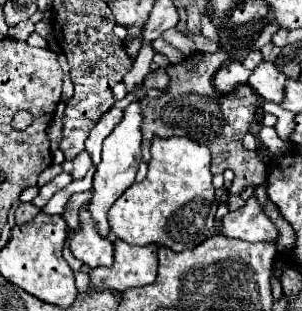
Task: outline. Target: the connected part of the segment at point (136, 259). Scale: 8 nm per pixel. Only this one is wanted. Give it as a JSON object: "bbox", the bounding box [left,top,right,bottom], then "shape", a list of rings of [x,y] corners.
{"bbox":[91,241,157,291],"shape":[[[115,241],[115,261],[111,267],[91,269],[91,283],[99,291],[109,287],[125,291],[129,287],[141,287],[155,281],[157,275],[157,245],[129,245]]]}

